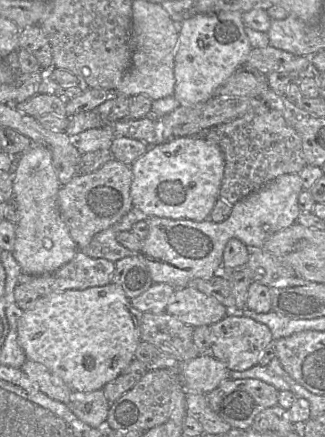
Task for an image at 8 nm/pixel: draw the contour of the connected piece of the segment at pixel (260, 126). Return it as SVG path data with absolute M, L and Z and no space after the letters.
M276 110L247 112L238 119L209 128L202 137L215 142L223 152L225 168L219 198L231 205L280 175L299 173L306 165L299 134Z

